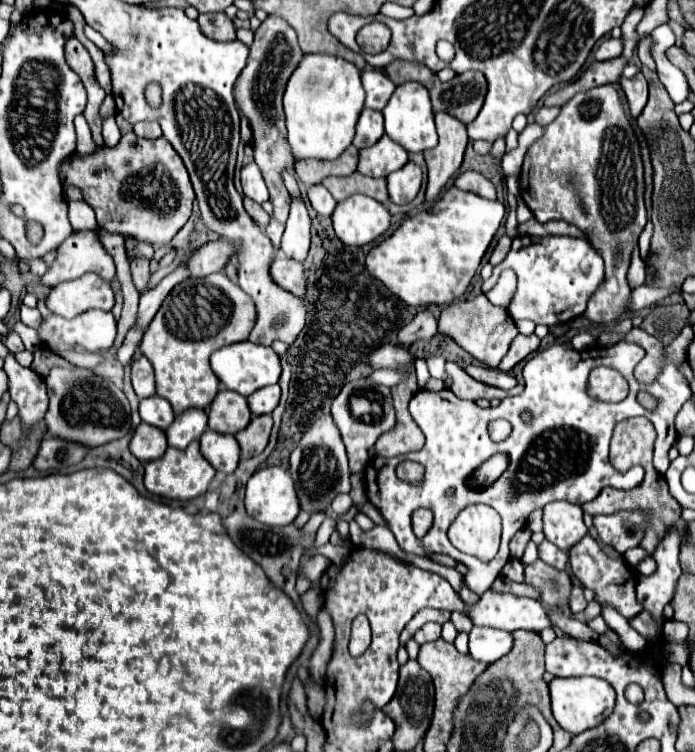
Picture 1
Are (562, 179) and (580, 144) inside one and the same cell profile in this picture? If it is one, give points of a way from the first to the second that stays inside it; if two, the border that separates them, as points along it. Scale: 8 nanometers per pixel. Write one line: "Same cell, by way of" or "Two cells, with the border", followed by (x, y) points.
Same cell, by way of (580, 159)

